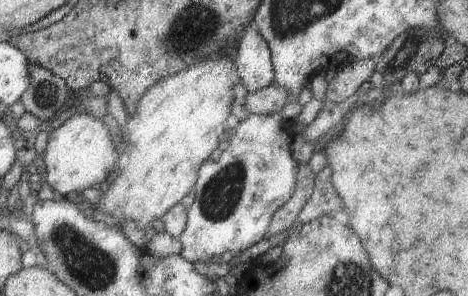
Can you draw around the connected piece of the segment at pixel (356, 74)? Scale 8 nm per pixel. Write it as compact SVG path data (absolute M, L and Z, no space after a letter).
M377 59L357 60L347 65L328 83L325 101L339 104L351 97L375 73L375 67L377 67Z

